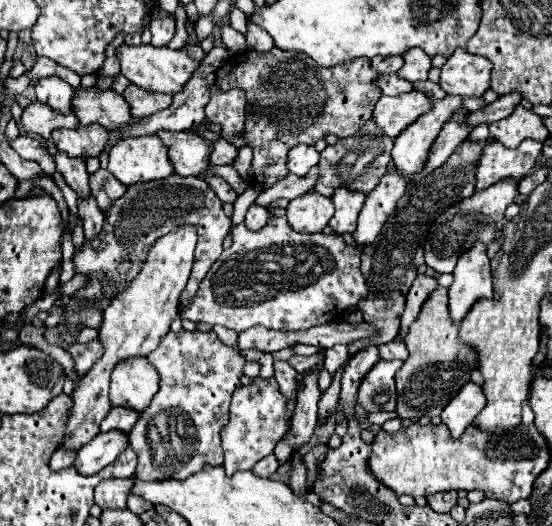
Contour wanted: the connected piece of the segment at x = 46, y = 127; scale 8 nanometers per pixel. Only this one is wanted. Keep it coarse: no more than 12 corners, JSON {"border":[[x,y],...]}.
{"border":[[34,102],[22,112],[20,124],[42,136],[48,154],[58,148],[50,134],[58,128],[78,128],[74,110],[52,112],[46,104]]}

